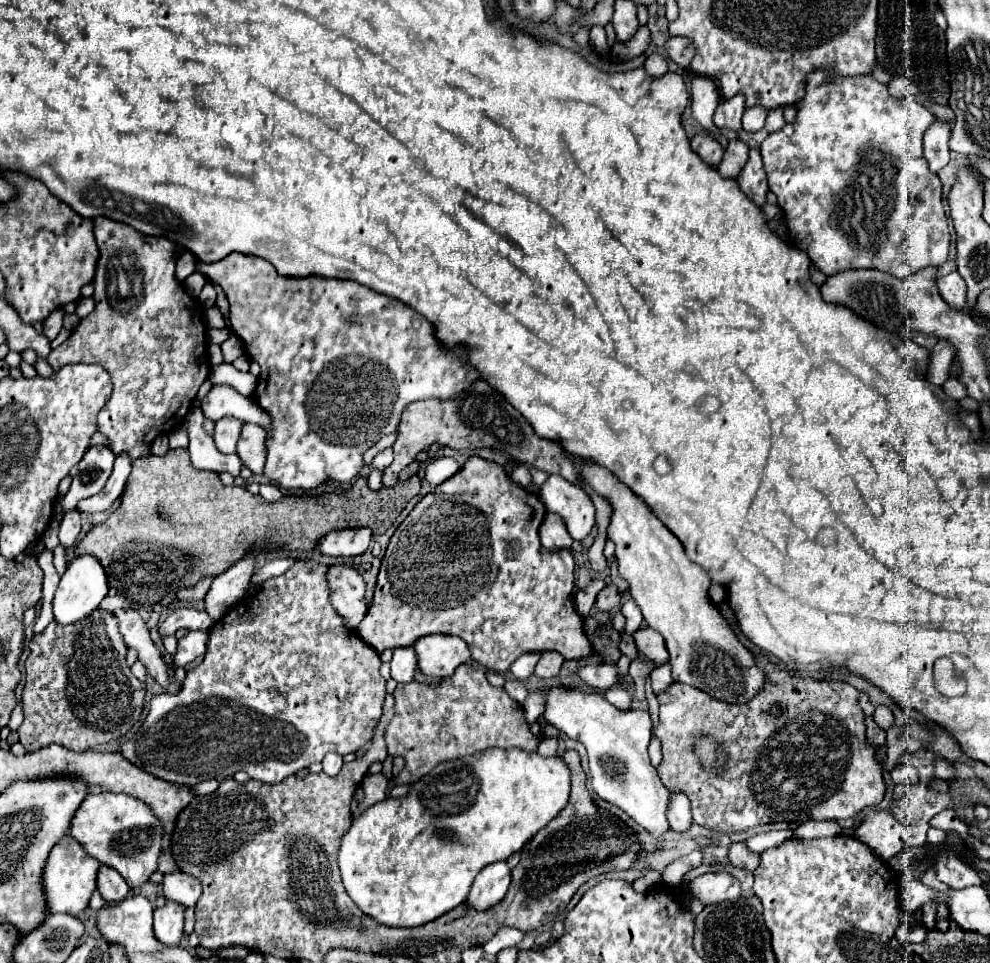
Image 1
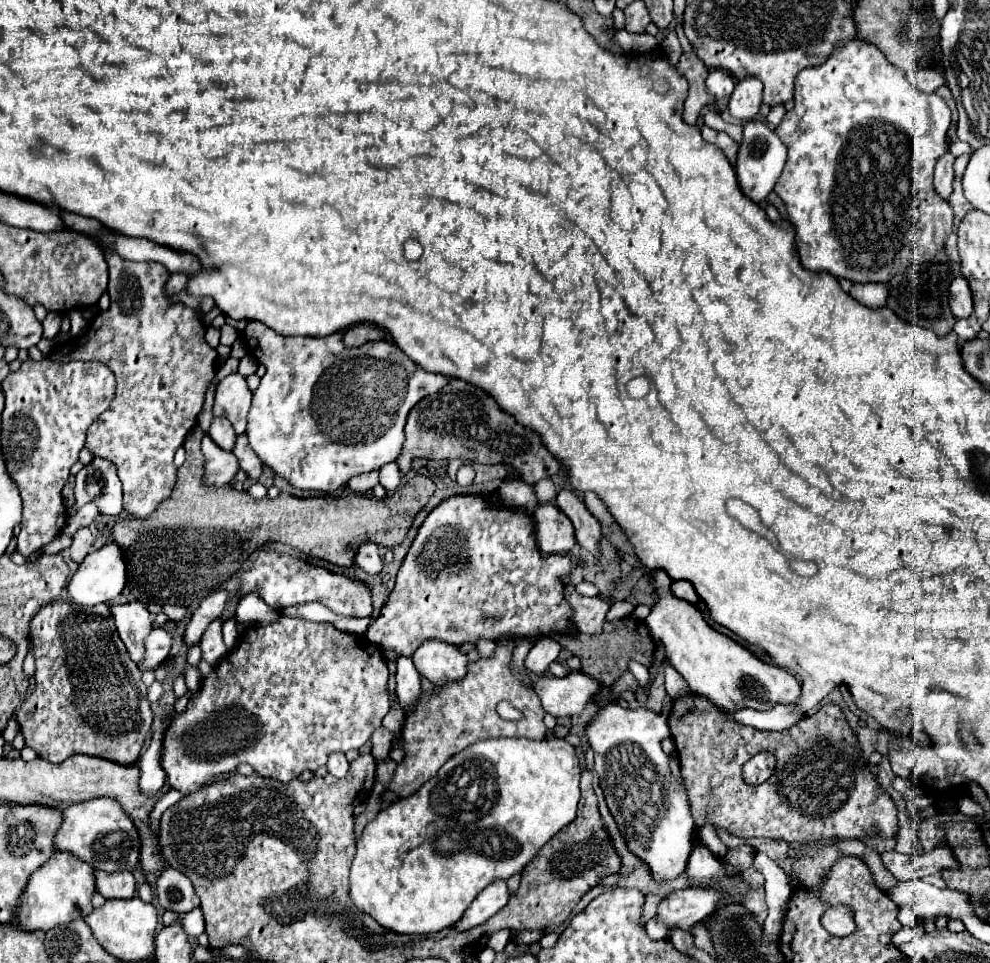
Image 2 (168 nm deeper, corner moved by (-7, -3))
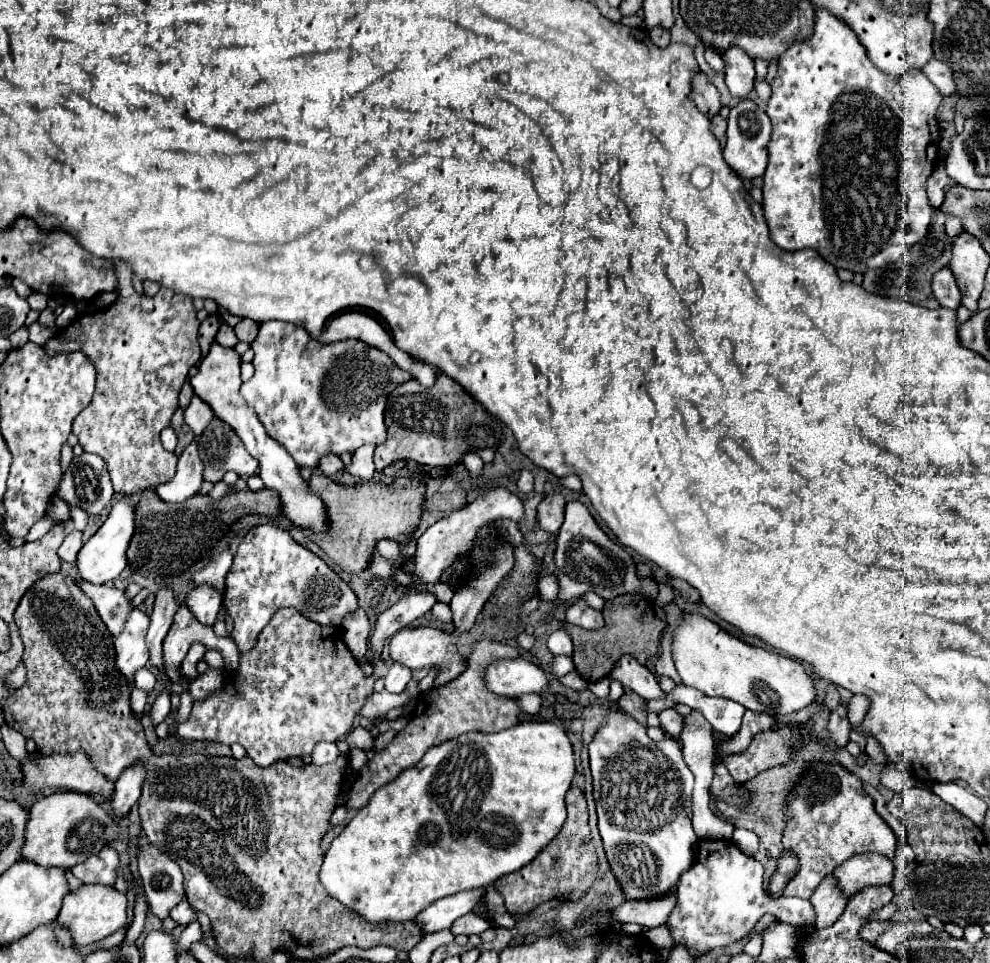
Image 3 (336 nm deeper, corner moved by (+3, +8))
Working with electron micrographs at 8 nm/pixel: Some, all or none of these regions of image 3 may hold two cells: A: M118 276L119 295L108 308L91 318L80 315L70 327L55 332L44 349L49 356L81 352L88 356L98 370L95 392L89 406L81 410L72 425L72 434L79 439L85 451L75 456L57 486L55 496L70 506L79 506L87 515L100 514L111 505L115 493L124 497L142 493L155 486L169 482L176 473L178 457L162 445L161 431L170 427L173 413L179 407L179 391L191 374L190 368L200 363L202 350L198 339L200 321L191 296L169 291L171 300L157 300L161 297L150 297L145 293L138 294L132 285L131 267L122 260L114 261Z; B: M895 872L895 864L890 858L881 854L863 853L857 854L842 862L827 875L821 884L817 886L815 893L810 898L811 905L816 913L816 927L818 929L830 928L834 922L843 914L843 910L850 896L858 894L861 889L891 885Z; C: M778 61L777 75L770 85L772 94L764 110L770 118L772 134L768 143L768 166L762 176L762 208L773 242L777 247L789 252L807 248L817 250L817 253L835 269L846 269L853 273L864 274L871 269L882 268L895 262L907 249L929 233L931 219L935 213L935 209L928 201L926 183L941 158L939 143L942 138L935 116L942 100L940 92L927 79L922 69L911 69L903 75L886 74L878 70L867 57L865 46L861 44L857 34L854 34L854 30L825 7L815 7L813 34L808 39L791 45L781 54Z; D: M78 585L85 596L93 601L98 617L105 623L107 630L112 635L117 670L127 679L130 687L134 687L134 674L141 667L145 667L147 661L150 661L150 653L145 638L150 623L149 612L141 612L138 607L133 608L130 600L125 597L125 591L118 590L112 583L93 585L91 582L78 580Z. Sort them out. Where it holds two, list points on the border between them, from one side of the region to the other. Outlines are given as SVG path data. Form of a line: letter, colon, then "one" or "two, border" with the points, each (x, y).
A: two, border (85, 452), (96, 453), (103, 460), (114, 491)
B: two, border (830, 874), (836, 887), (843, 894), (849, 896)
C: one
D: two, border (132, 607), (128, 611), (123, 629), (117, 634), (112, 635)

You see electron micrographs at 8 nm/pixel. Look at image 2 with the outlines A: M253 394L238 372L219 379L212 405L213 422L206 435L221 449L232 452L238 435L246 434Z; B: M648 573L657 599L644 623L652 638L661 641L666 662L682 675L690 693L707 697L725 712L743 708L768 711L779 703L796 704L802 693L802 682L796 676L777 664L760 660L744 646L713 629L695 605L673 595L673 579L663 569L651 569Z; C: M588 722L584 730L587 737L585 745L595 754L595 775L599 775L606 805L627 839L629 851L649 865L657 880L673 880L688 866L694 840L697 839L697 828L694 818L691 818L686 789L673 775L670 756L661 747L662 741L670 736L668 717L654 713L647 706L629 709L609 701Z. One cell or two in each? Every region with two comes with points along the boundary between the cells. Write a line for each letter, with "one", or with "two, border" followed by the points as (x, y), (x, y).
A: two, border (214, 417), (224, 416), (237, 435)
B: one
C: one

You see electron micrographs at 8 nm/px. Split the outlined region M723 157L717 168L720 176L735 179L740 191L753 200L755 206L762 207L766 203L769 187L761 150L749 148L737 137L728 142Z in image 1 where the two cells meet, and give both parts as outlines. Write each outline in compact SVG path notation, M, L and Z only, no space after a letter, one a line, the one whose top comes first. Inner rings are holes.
M738 137L730 140L723 155L724 158L722 158L722 162L718 164L718 173L720 176L723 176L723 178L736 179L742 168L744 168L748 156L748 144L744 144Z
M749 148L749 156L745 166L735 180L740 191L753 200L755 206L762 207L762 204L766 203L769 187L760 149Z

